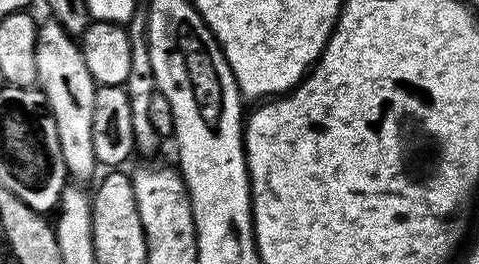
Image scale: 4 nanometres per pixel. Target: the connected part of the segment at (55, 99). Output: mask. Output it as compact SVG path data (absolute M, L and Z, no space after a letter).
M47 19L47 22L40 24L37 28L37 43L35 44L35 54L37 55L37 89L43 92L43 97L47 100L47 109L51 112L51 117L55 120L55 137L59 140L59 153L63 156L63 161L61 160L61 165L68 174L71 173L72 178L83 179L79 177L91 177L96 176L95 169L97 170L97 162L95 156L93 155L93 99L95 98L96 84L93 79L93 75L89 75L89 67L85 67L85 55L81 48L80 42L76 38L72 37L71 34L65 31L65 27L61 27L61 23L57 23L54 19Z

